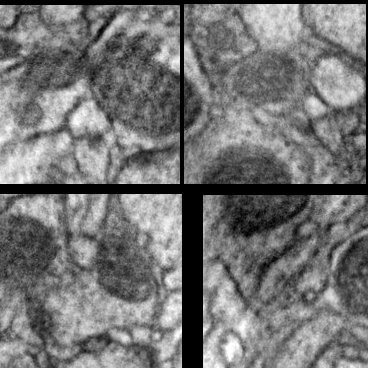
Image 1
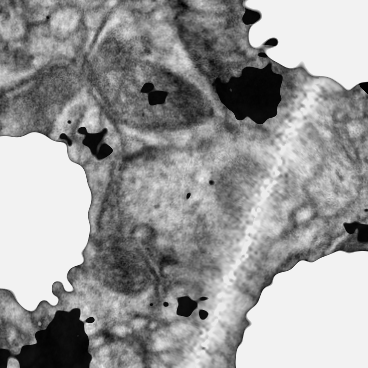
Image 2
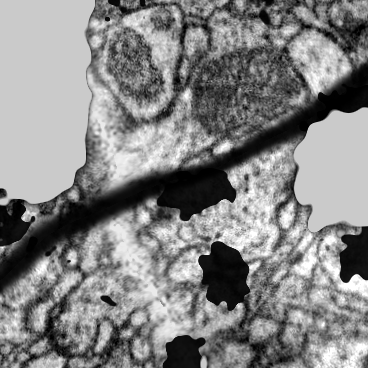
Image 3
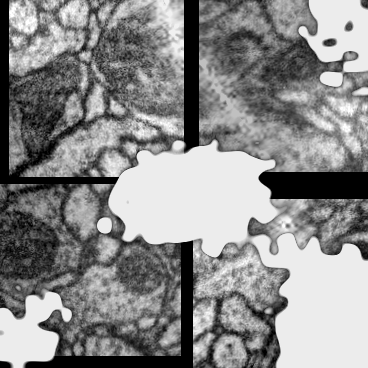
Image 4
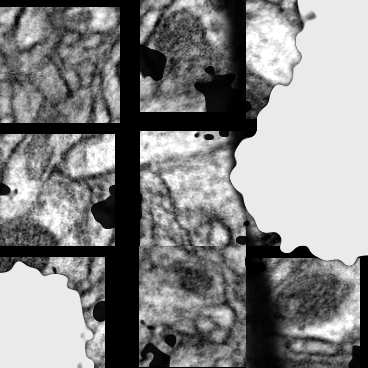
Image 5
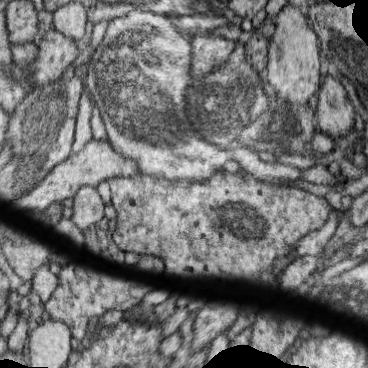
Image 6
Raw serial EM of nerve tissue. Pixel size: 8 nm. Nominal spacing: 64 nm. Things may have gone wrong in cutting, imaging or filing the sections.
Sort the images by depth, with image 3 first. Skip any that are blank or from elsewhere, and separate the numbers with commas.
3, 5, 6, 4, 2, 1

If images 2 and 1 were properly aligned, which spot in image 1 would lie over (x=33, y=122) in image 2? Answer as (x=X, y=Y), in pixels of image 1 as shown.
(x=22, y=107)

